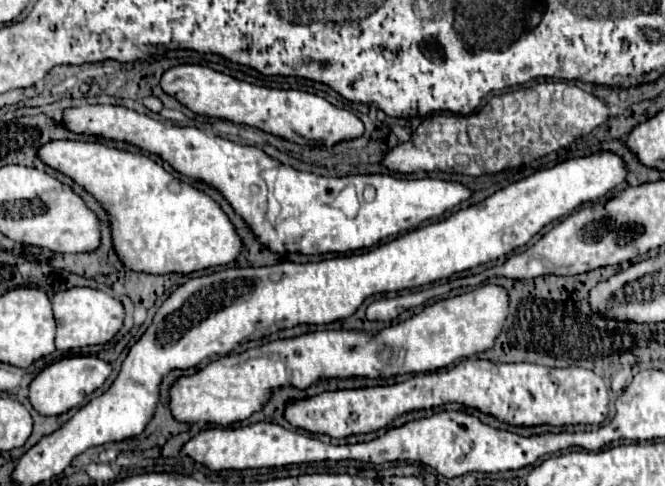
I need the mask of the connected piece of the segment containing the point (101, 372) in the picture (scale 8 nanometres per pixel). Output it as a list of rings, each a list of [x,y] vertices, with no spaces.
[[[64,357],[44,371],[40,371],[32,383],[30,383],[30,405],[40,413],[40,415],[62,415],[68,409],[80,405],[86,395],[96,391],[98,387],[104,385],[106,381],[106,369],[110,365],[98,357]]]

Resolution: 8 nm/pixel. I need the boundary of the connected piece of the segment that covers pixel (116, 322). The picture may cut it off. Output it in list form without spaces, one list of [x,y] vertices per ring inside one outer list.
[[[72,287],[52,295],[52,311],[56,319],[56,349],[66,351],[74,347],[108,343],[122,327],[124,307],[108,293],[90,287]]]

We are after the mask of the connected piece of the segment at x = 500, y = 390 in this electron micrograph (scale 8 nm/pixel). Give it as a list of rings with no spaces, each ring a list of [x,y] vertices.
[[[476,359],[476,361],[460,361],[456,367],[442,371],[442,373],[418,373],[402,383],[394,385],[376,385],[376,387],[360,387],[360,389],[336,389],[324,391],[320,395],[308,399],[290,401],[284,407],[284,419],[292,427],[306,429],[310,433],[324,433],[336,439],[354,435],[354,433],[368,433],[386,427],[396,419],[396,415],[414,411],[414,409],[430,409],[444,403],[462,403],[466,407],[474,407],[482,413],[494,415],[512,425],[592,425],[602,423],[608,417],[608,387],[602,377],[592,373],[590,369],[546,369],[544,365],[496,365],[492,361]]]

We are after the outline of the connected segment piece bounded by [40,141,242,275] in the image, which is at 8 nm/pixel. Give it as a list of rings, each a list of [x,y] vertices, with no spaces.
[[[52,141],[40,147],[40,161],[68,175],[110,215],[112,245],[126,269],[150,275],[192,273],[234,261],[242,243],[226,213],[206,193],[176,179],[140,153],[106,147],[98,141]]]

